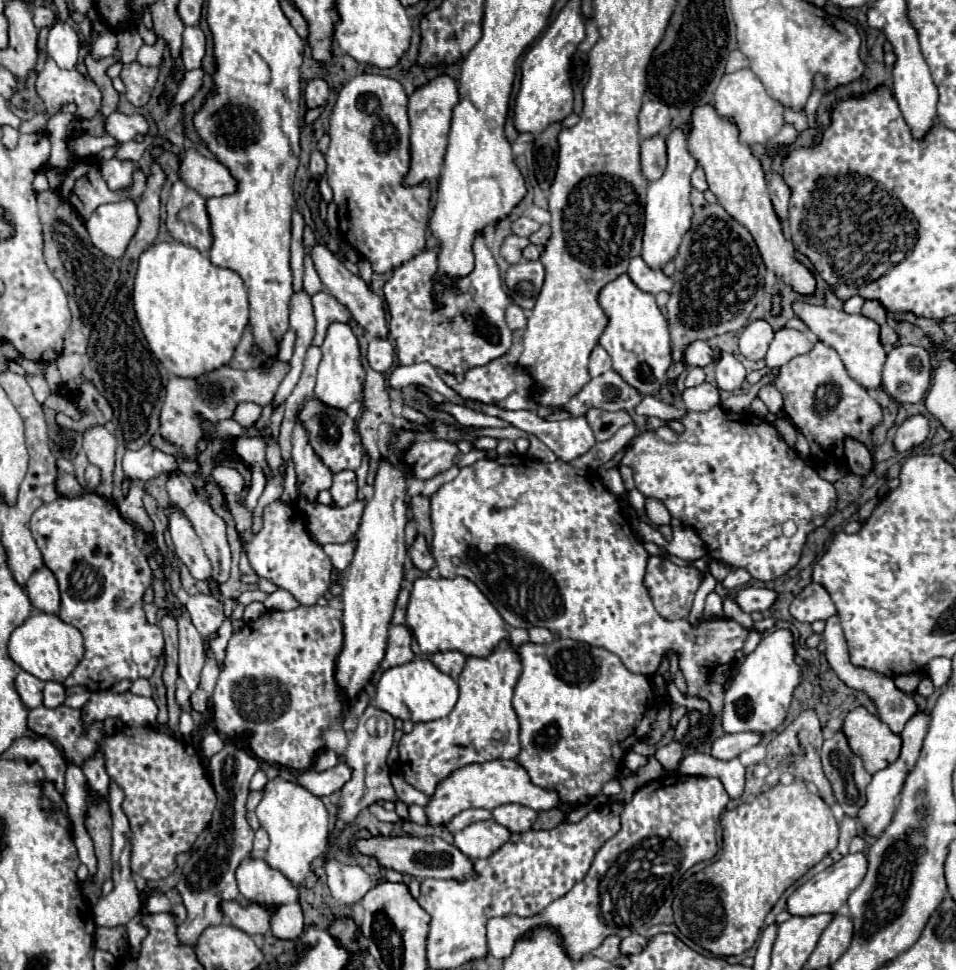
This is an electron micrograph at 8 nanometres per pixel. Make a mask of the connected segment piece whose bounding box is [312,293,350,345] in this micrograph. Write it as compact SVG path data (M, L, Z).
M316 293L312 297L312 305L314 305L314 317L316 317L316 335L314 335L314 345L320 345L324 341L324 333L326 327L332 321L350 321L350 313L348 309L336 301L332 295L326 293Z

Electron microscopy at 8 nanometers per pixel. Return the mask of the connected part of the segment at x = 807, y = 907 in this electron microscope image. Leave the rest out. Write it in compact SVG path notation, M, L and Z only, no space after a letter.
M848 853L844 859L830 865L826 871L814 875L810 881L800 885L788 897L788 911L792 915L818 915L818 913L836 913L846 901L848 895L862 883L868 871L868 859L864 853Z

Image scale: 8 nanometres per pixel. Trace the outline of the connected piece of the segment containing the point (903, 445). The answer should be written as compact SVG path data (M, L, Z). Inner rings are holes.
M922 415L908 417L898 427L898 431L894 435L896 453L904 453L904 451L908 451L912 447L918 447L928 437L928 431L930 431L930 425L928 425L926 417L922 417Z

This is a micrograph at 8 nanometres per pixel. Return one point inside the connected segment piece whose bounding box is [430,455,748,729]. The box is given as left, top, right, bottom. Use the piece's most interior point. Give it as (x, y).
(546, 543)

